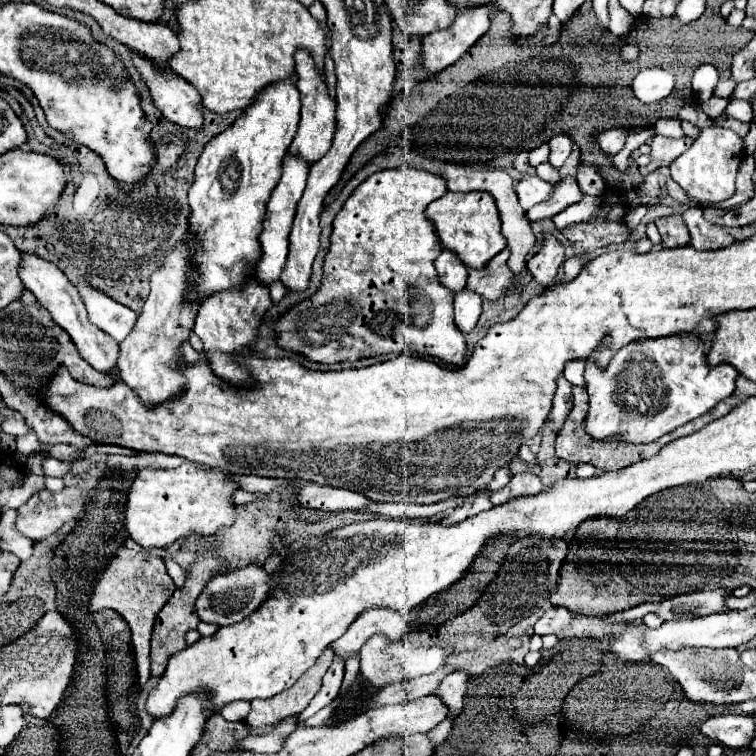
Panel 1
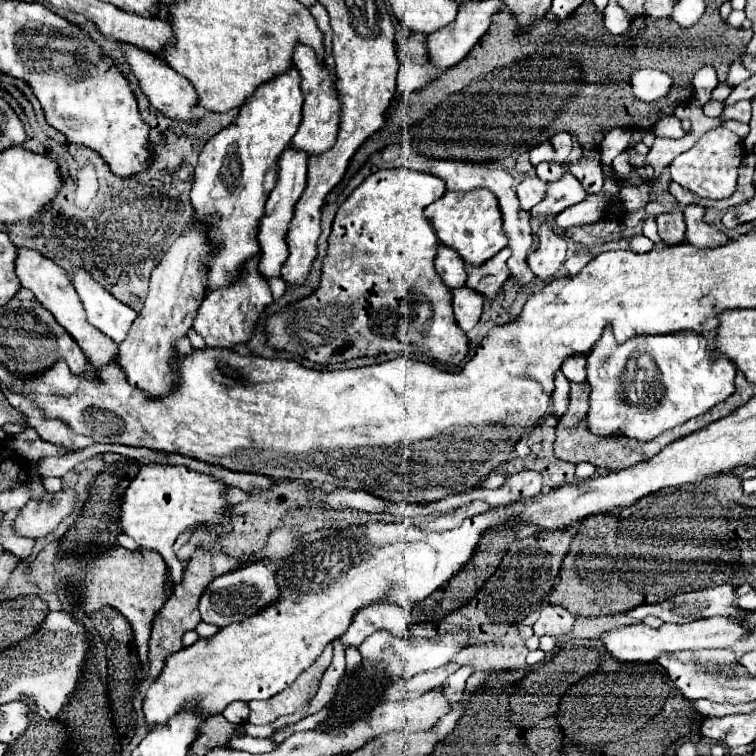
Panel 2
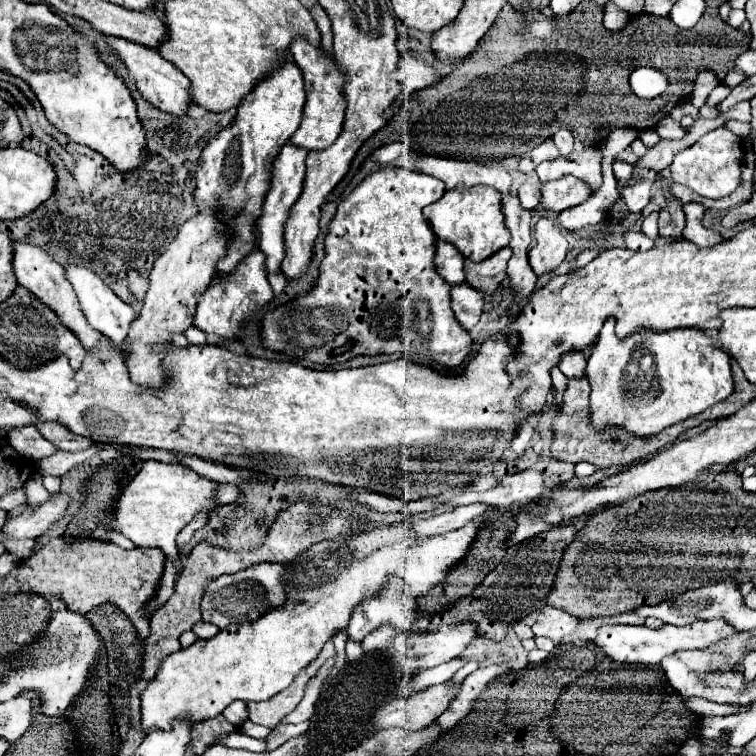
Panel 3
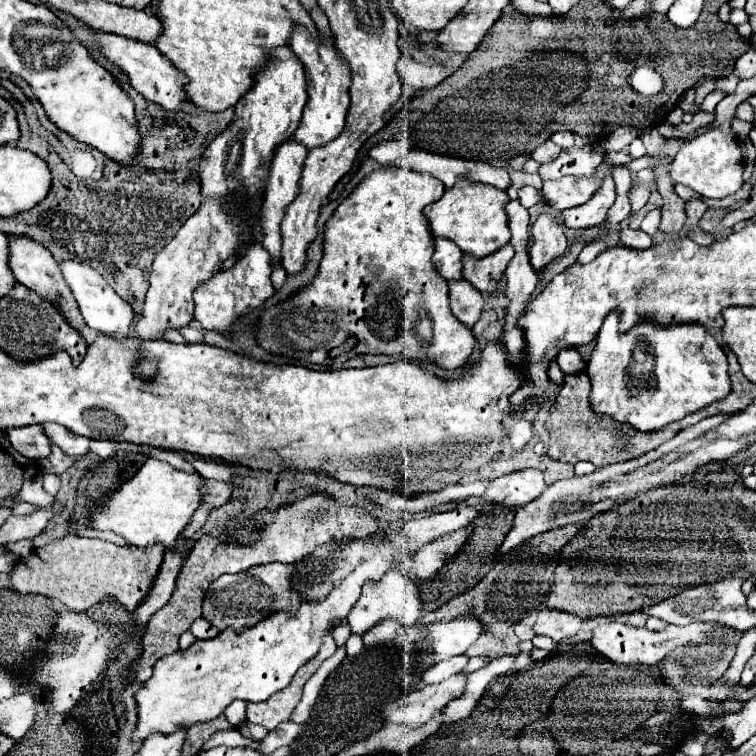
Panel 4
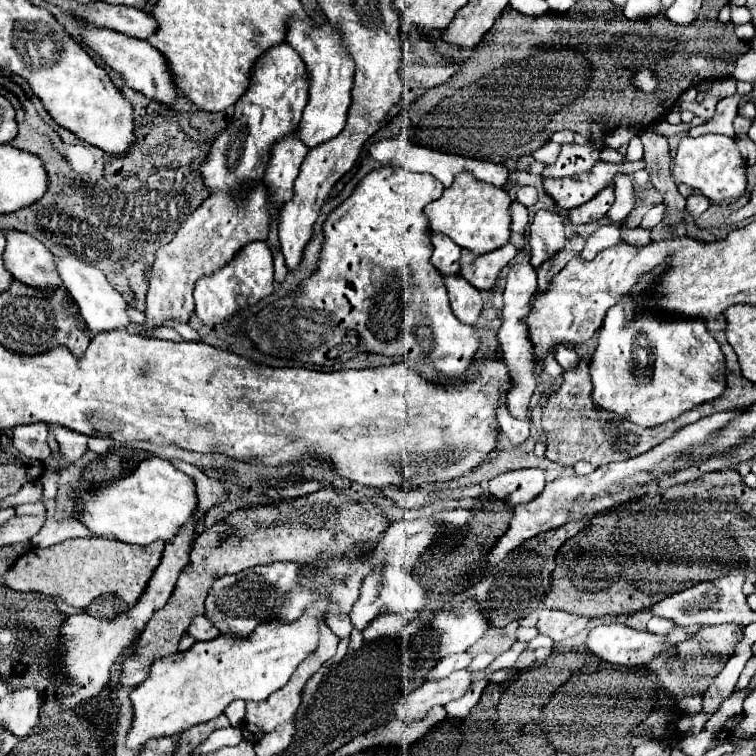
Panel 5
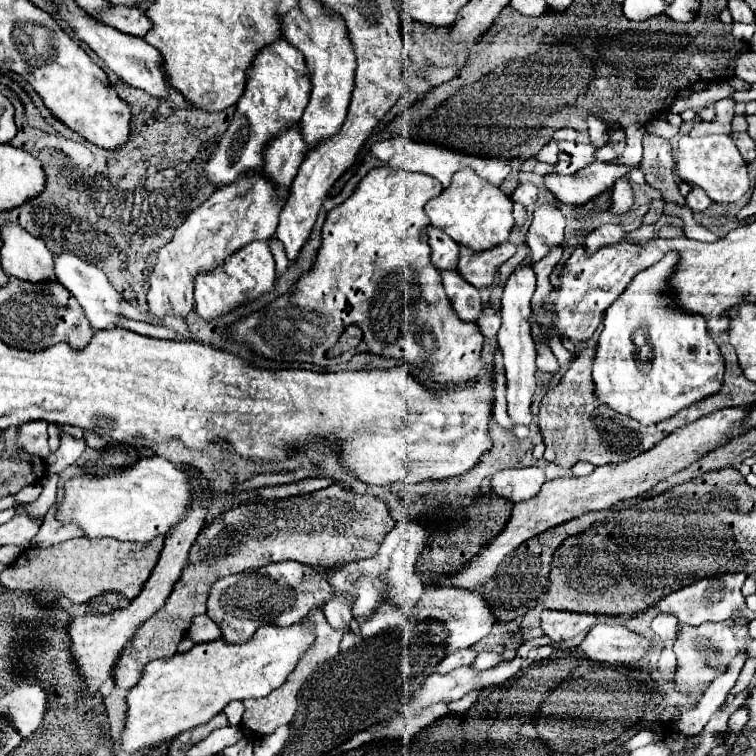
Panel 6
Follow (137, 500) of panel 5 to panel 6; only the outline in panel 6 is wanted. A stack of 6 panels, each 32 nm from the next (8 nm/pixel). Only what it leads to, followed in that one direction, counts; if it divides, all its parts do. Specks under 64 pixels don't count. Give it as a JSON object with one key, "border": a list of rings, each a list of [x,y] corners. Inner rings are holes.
{"border":[[[144,456],[130,468],[114,468],[106,474],[80,474],[70,478],[64,484],[64,498],[58,504],[54,518],[60,524],[76,524],[84,532],[84,538],[90,540],[116,538],[132,542],[150,542],[156,534],[166,536],[170,528],[186,516],[188,504],[190,504],[190,486],[182,470],[162,456]]]}

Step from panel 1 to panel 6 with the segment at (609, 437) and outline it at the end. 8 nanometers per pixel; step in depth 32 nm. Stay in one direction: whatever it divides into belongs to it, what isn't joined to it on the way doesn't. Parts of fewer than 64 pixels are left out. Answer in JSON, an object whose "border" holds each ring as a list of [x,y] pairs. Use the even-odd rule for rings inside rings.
{"border":[[[666,252],[660,262],[650,266],[646,272],[638,272],[624,294],[606,310],[604,330],[598,340],[598,352],[592,366],[592,376],[596,384],[596,396],[600,402],[612,410],[626,414],[640,424],[656,424],[674,416],[678,410],[710,396],[720,390],[724,362],[718,346],[708,334],[706,318],[702,314],[690,314],[682,310],[676,302],[676,294],[670,288],[670,278],[678,266],[678,252]],[[640,332],[640,344],[636,334]]]}

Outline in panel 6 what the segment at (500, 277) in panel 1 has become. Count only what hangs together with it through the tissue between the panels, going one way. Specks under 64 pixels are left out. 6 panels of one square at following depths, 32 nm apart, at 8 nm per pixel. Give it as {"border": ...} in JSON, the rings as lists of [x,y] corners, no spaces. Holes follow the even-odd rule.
{"border":[[[502,242],[502,246],[494,246],[494,250],[484,250],[482,254],[474,254],[474,250],[466,250],[460,246],[458,270],[466,282],[476,288],[492,284],[492,278],[498,266],[514,254],[514,246],[510,242]]]}

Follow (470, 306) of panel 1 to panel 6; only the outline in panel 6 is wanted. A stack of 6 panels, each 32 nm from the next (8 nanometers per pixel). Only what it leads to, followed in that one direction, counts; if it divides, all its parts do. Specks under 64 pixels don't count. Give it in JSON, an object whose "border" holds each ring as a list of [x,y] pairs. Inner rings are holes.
{"border":[[[440,270],[442,276],[442,284],[444,290],[456,310],[456,314],[470,322],[470,320],[478,320],[478,314],[482,312],[482,300],[480,294],[474,286],[470,286],[458,270]]]}

